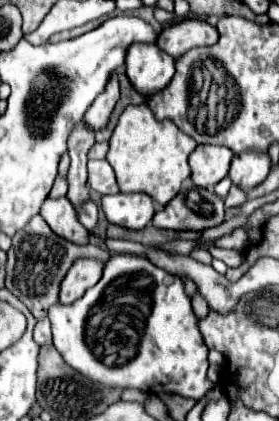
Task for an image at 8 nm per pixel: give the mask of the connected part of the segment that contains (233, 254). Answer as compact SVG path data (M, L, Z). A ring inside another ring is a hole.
M210 248L210 254L218 260L222 260L226 266L238 266L242 260L244 260L244 252L240 250L227 250L222 248Z

